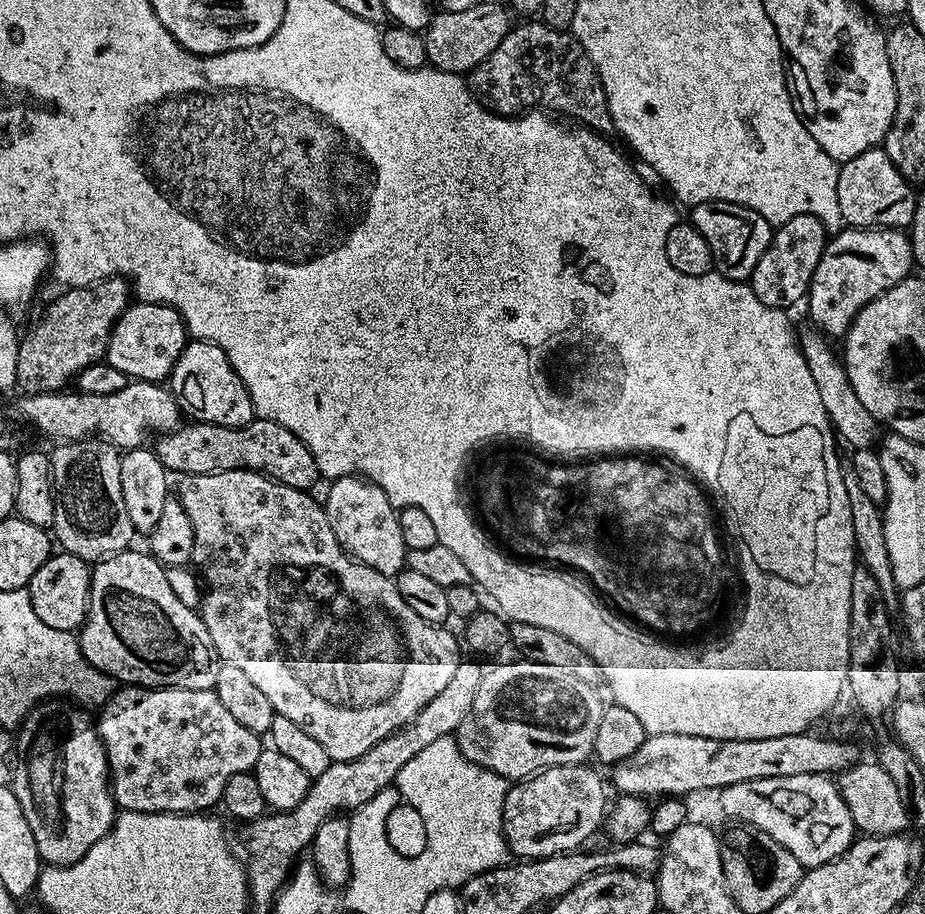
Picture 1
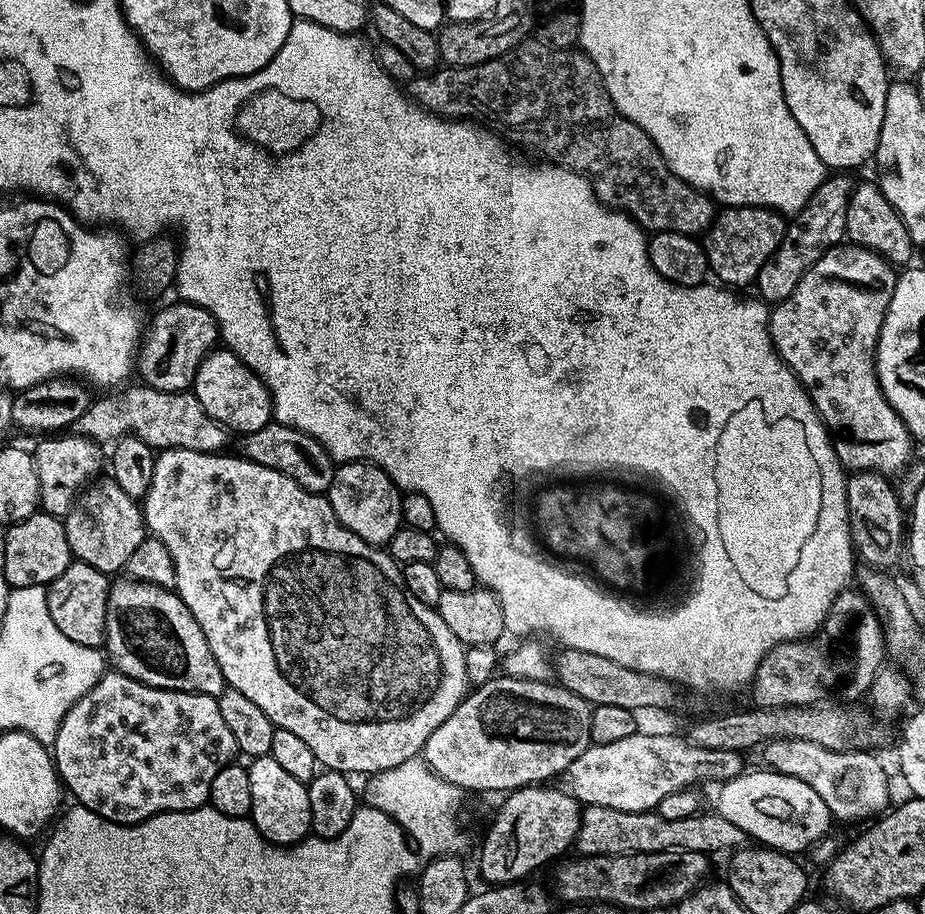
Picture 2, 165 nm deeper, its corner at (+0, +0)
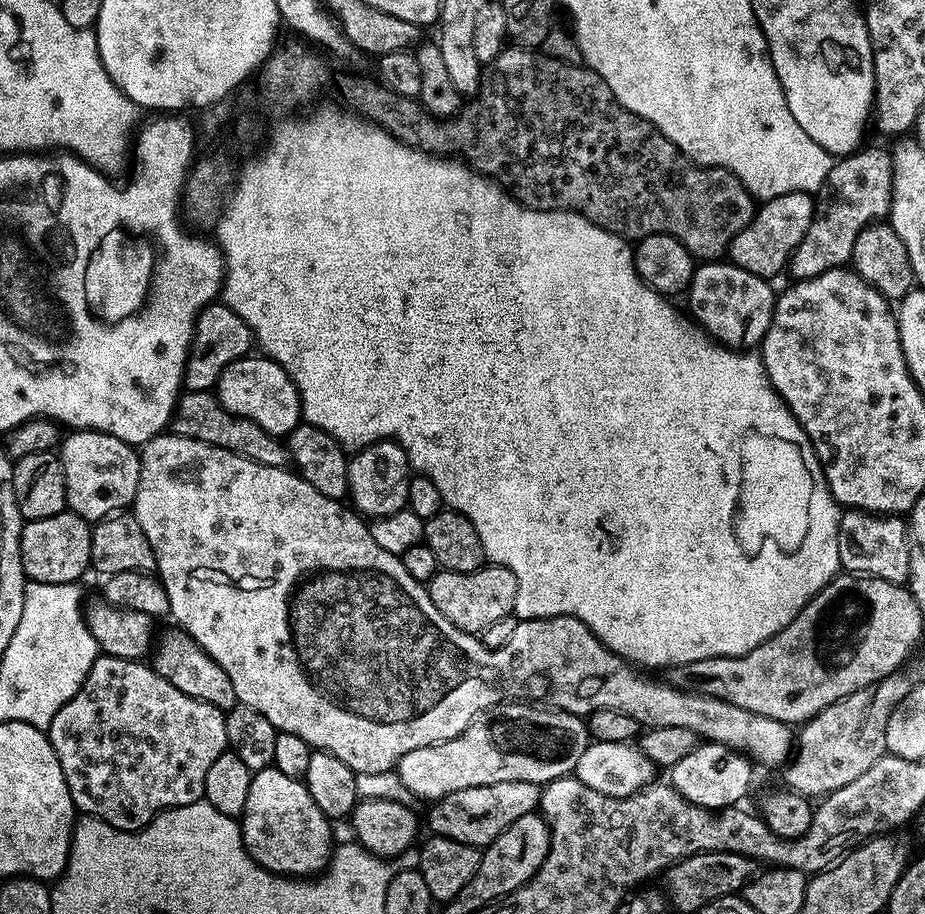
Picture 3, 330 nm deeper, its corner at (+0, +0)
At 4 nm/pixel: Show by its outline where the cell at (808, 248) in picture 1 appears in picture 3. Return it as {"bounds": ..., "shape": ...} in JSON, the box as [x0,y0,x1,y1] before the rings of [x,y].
{"bounds":[787,147,892,280],"shape":[[[861,147],[852,153],[837,159],[832,165],[828,180],[818,193],[816,200],[816,217],[810,222],[810,230],[806,230],[806,238],[798,242],[794,254],[788,259],[787,271],[792,272],[791,279],[809,280],[831,268],[845,267],[852,259],[854,242],[865,224],[883,221],[892,210],[892,154],[887,147]]]}

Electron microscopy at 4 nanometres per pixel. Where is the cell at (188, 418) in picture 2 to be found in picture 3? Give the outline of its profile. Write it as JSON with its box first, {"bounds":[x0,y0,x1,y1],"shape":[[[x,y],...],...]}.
{"bounds":[170,391,289,468],"shape":[[[185,391],[172,414],[170,428],[175,435],[194,438],[198,442],[212,444],[215,448],[237,452],[238,455],[256,460],[259,464],[282,468],[289,463],[288,449],[277,437],[246,418],[230,414],[230,410],[221,406],[211,391]]]}

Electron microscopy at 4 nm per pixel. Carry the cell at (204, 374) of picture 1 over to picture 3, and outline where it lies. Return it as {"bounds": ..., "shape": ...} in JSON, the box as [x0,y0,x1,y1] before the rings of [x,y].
{"bounds":[216,354,301,438],"shape":[[[249,354],[230,362],[216,380],[216,400],[230,414],[246,418],[277,438],[287,437],[301,423],[300,394],[280,364],[263,354]]]}

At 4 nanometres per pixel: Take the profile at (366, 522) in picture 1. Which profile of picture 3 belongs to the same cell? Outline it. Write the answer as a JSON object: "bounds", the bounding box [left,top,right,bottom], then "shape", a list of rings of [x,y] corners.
{"bounds":[347,440,409,517],"shape":[[[391,440],[369,444],[368,447],[359,449],[349,459],[347,499],[361,517],[389,516],[400,512],[407,505],[409,479],[408,456],[402,451],[399,444]]]}

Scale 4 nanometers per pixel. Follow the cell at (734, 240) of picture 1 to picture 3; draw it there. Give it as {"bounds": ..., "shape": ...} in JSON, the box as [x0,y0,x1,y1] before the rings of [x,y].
{"bounds":[727,192,816,278],"shape":[[[807,192],[782,194],[773,200],[763,201],[756,215],[728,245],[727,255],[731,263],[737,264],[755,276],[773,278],[788,267],[788,259],[794,254],[798,242],[806,238],[810,222],[816,217],[816,200]]]}

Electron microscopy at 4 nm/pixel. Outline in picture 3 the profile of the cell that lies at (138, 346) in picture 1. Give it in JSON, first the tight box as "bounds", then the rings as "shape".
{"bounds":[183,302,253,392],"shape":[[[213,302],[203,308],[196,317],[196,327],[192,330],[190,355],[184,366],[183,387],[190,392],[207,392],[215,389],[216,380],[230,362],[241,360],[253,351],[252,332],[238,318],[228,305],[223,302]]]}

